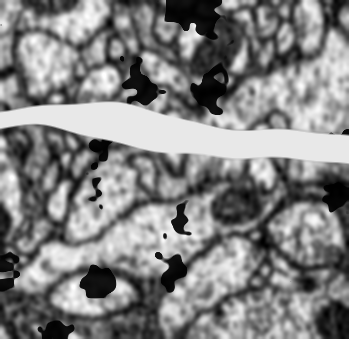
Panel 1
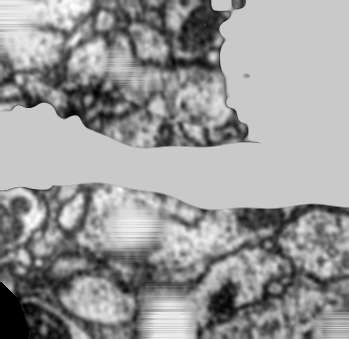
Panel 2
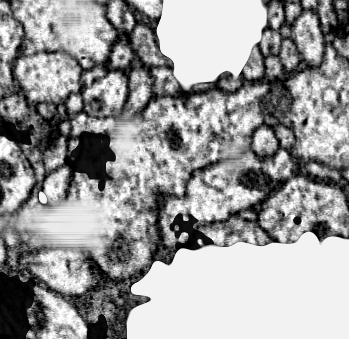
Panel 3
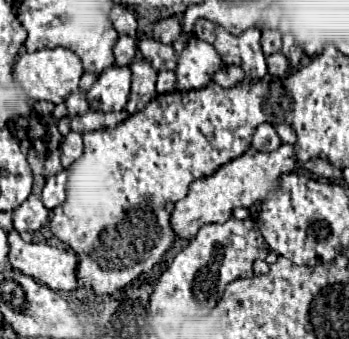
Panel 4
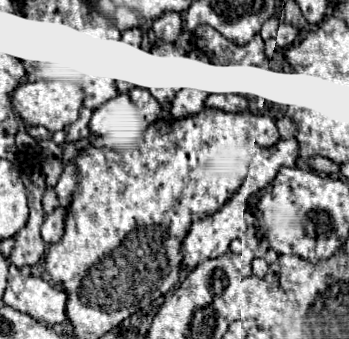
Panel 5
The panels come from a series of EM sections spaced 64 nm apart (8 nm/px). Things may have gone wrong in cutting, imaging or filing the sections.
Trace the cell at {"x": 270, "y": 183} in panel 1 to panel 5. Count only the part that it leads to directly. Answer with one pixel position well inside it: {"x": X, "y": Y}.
{"x": 266, "y": 134}

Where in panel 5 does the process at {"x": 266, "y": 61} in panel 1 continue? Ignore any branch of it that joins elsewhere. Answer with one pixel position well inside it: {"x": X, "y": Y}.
{"x": 285, "y": 35}

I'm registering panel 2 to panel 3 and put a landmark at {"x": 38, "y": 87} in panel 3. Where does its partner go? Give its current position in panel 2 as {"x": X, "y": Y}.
{"x": 23, "y": 56}

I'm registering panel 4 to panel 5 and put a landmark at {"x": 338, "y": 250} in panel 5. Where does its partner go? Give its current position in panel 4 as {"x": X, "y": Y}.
{"x": 339, "y": 254}

